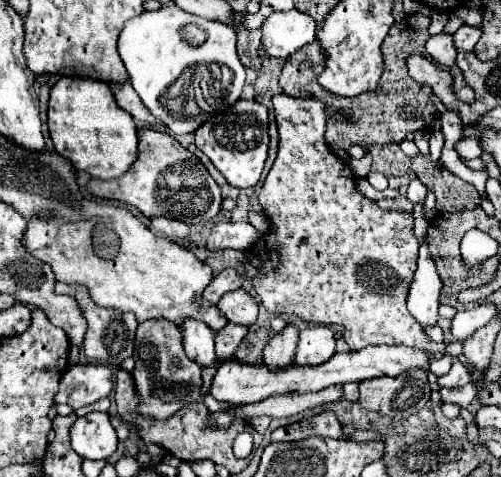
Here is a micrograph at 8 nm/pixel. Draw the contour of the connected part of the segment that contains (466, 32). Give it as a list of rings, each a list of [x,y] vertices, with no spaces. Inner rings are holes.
[[[461,26],[455,34],[453,34],[453,40],[455,40],[455,48],[457,50],[463,50],[463,52],[471,52],[477,44],[481,36],[481,30],[479,28],[473,28],[473,26]]]

